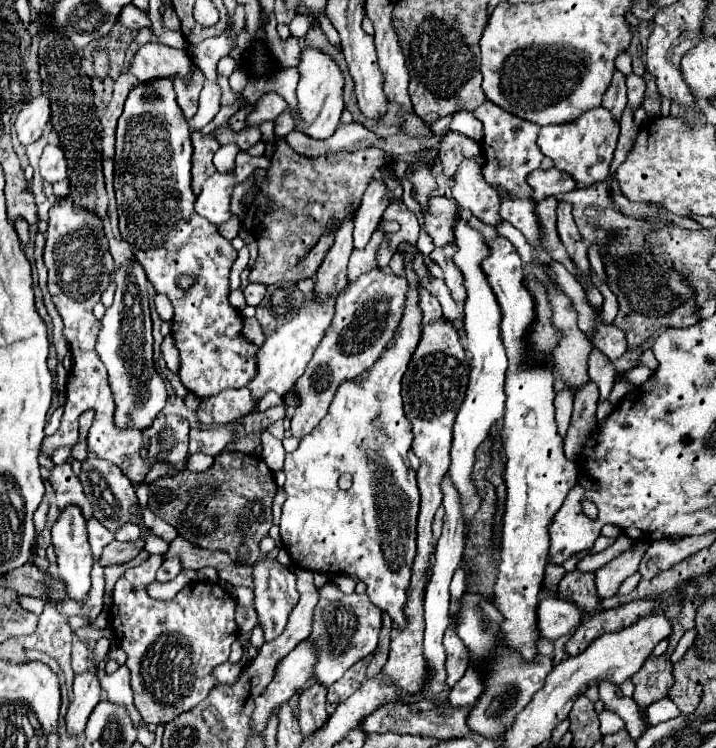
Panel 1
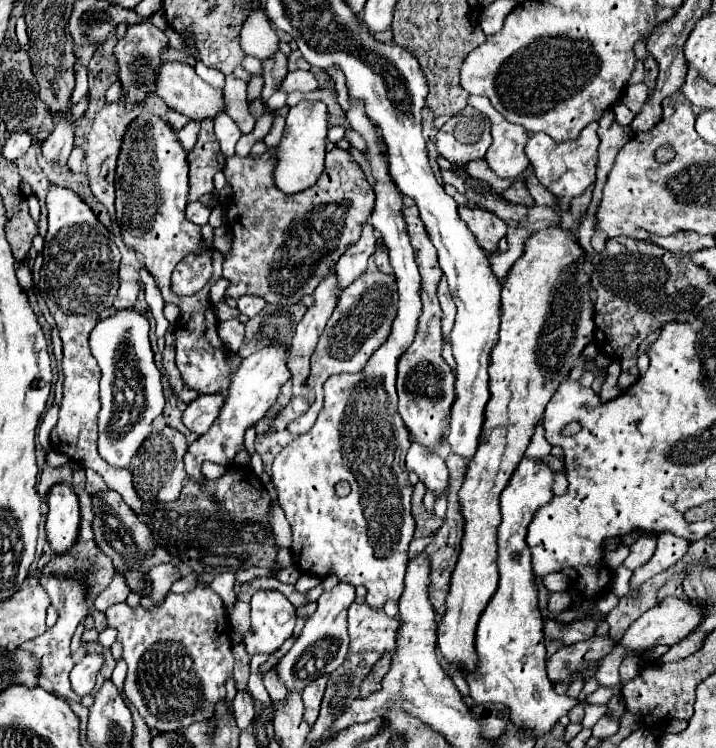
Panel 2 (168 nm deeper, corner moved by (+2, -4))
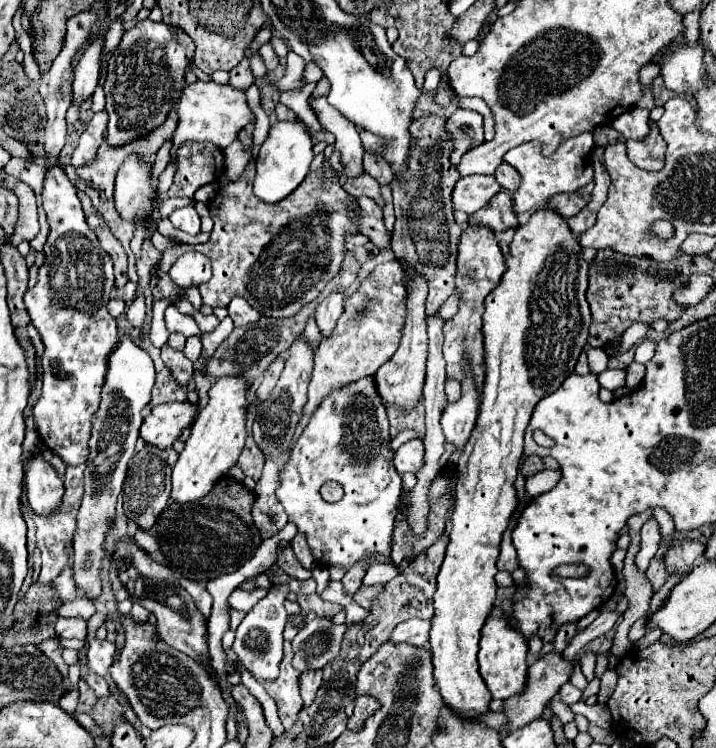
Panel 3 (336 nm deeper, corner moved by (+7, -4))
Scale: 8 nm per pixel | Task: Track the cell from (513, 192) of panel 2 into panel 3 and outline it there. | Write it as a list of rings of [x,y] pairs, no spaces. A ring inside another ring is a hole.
[[[507,190],[497,192],[487,206],[477,210],[469,216],[471,226],[489,226],[493,232],[505,230],[505,228],[517,228],[519,220],[513,212],[513,200]]]

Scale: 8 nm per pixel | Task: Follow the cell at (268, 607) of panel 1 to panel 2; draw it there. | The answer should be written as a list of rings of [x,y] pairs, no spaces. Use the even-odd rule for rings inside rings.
[[[260,590],[252,596],[252,626],[244,634],[248,654],[272,654],[294,630],[296,610],[288,598],[276,590]]]

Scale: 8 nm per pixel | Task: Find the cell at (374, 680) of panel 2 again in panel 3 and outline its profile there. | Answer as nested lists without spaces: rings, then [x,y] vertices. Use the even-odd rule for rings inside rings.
[[[359,694],[357,700],[355,700],[355,712],[349,718],[349,722],[347,722],[347,728],[349,730],[359,730],[363,726],[365,718],[371,716],[377,708],[379,708],[379,700],[375,700],[369,694]]]

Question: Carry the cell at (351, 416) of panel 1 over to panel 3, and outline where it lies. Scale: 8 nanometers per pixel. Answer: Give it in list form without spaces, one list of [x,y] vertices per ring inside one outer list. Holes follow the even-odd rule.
[[[363,376],[355,382],[343,384],[323,398],[303,434],[293,444],[287,464],[283,464],[283,468],[279,470],[279,486],[275,490],[277,500],[283,504],[289,520],[297,526],[299,534],[305,534],[315,564],[343,566],[345,570],[349,570],[357,562],[367,562],[369,566],[377,554],[391,558],[391,540],[399,510],[399,498],[403,492],[401,476],[393,466],[393,456],[395,450],[391,448],[389,418],[373,376]],[[327,480],[339,482],[345,490],[343,498],[335,504],[325,502],[319,494],[319,488]]]

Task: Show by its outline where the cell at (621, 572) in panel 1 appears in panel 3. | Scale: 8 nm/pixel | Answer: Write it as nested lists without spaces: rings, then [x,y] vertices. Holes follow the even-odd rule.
[[[647,520],[641,528],[641,548],[635,556],[635,564],[639,568],[639,572],[645,572],[649,568],[651,558],[655,556],[657,548],[659,548],[661,536],[659,536],[659,526],[655,520]]]

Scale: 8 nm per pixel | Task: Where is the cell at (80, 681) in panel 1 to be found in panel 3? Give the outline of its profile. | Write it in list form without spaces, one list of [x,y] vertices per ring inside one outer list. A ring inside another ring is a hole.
[[[89,640],[91,646],[89,646],[89,652],[87,652],[87,660],[85,660],[85,666],[99,674],[99,676],[107,676],[107,668],[111,666],[113,662],[113,654],[117,652],[117,646],[113,642],[107,642],[107,640]]]

